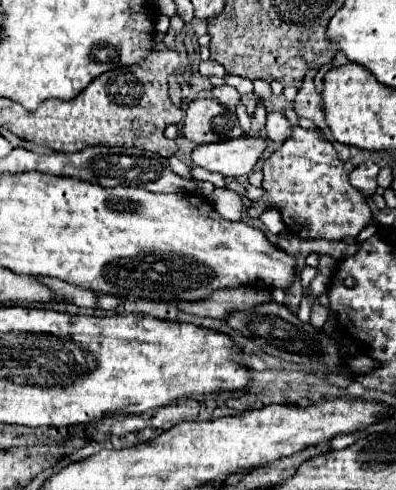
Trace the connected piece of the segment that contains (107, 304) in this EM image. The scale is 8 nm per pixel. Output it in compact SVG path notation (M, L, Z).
M98 294L98 304L103 310L114 310L121 301L122 299L115 295Z

